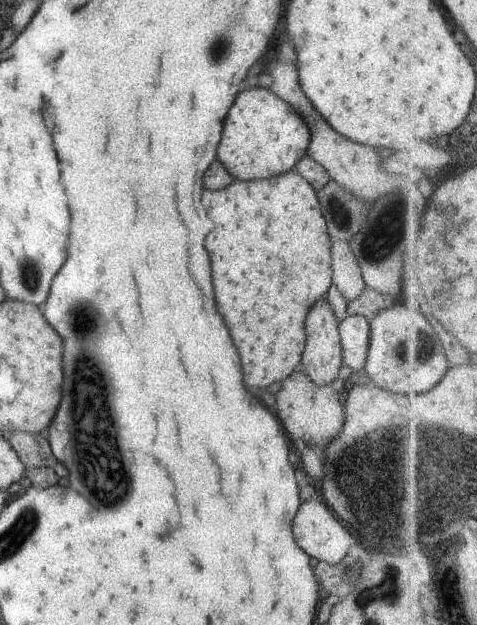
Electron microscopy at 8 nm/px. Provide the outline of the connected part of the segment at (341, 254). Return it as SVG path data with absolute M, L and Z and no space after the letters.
M346 241L330 244L331 284L343 296L345 302L356 299L365 288L357 258Z

